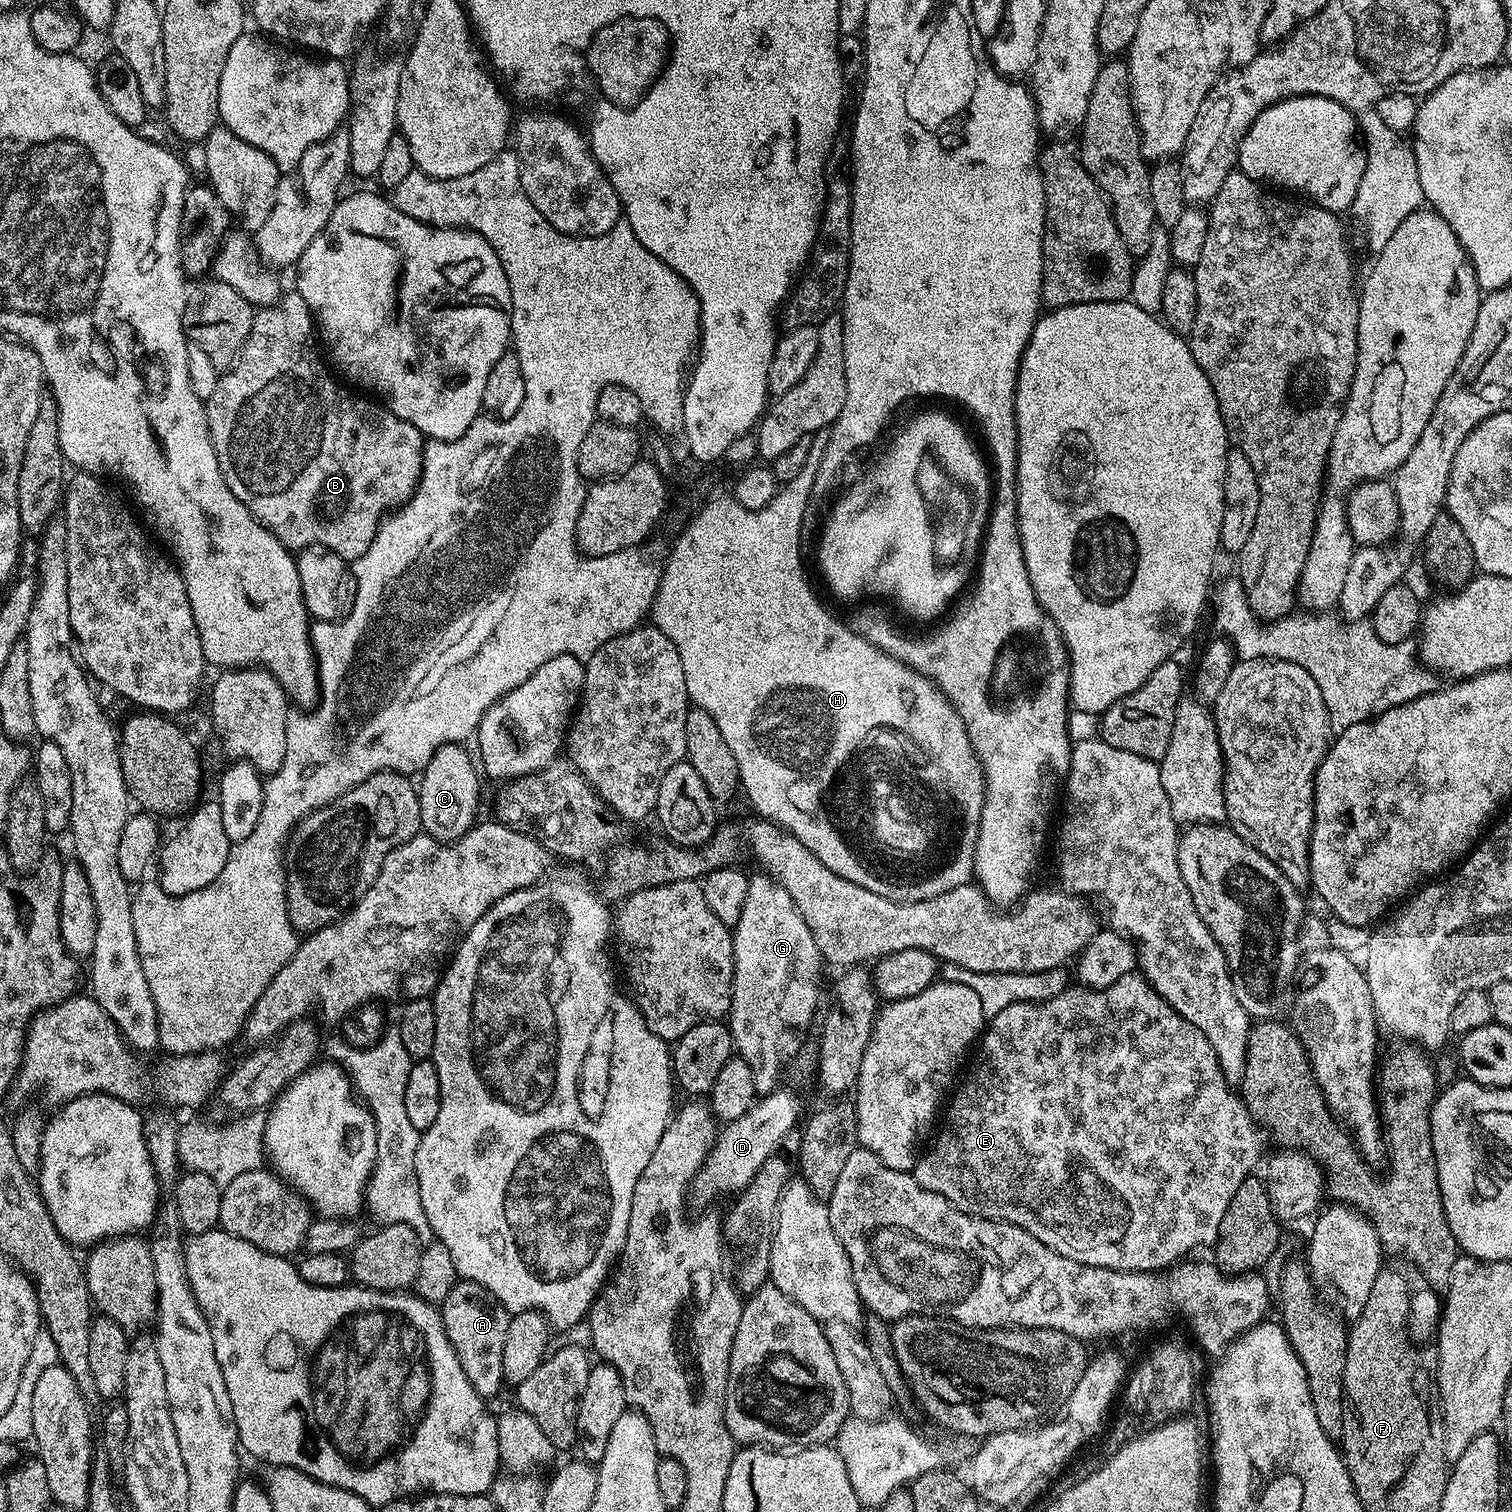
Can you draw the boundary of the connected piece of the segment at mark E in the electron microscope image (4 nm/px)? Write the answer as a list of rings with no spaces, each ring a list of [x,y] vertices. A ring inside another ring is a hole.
[[[1130,971],[1105,988],[1075,987],[1068,986],[1041,1004],[1006,1006],[1002,1014],[987,1021],[975,1049],[976,1061],[968,1077],[959,1081],[960,1089],[958,1084],[951,1093],[952,1105],[948,1108],[944,1129],[935,1133],[937,1136],[936,1141],[935,1136],[931,1141],[932,1149],[917,1159],[911,1173],[922,1190],[942,1194],[942,1198],[949,1200],[967,1216],[980,1216],[983,1220],[1000,1220],[1003,1224],[1018,1226],[1038,1238],[1038,1242],[1050,1246],[1050,1250],[1074,1262],[1119,1272],[1159,1273],[1183,1261],[1187,1252],[1203,1244],[1215,1245],[1218,1226],[1222,1226],[1222,1214],[1226,1214],[1226,1206],[1230,1206],[1234,1190],[1238,1190],[1245,1178],[1257,1171],[1265,1155],[1266,1136],[1259,1123],[1249,1114],[1243,1100],[1230,1090],[1218,1066],[1218,1058],[1210,1042],[1206,1042],[1206,1034],[1183,1020],[1148,985],[1143,975]]]

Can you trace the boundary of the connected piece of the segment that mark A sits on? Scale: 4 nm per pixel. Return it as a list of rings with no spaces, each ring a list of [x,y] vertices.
[[[461,1280],[440,1303],[440,1313],[448,1341],[475,1392],[485,1400],[496,1397],[505,1385],[502,1353],[511,1315],[485,1287]]]

